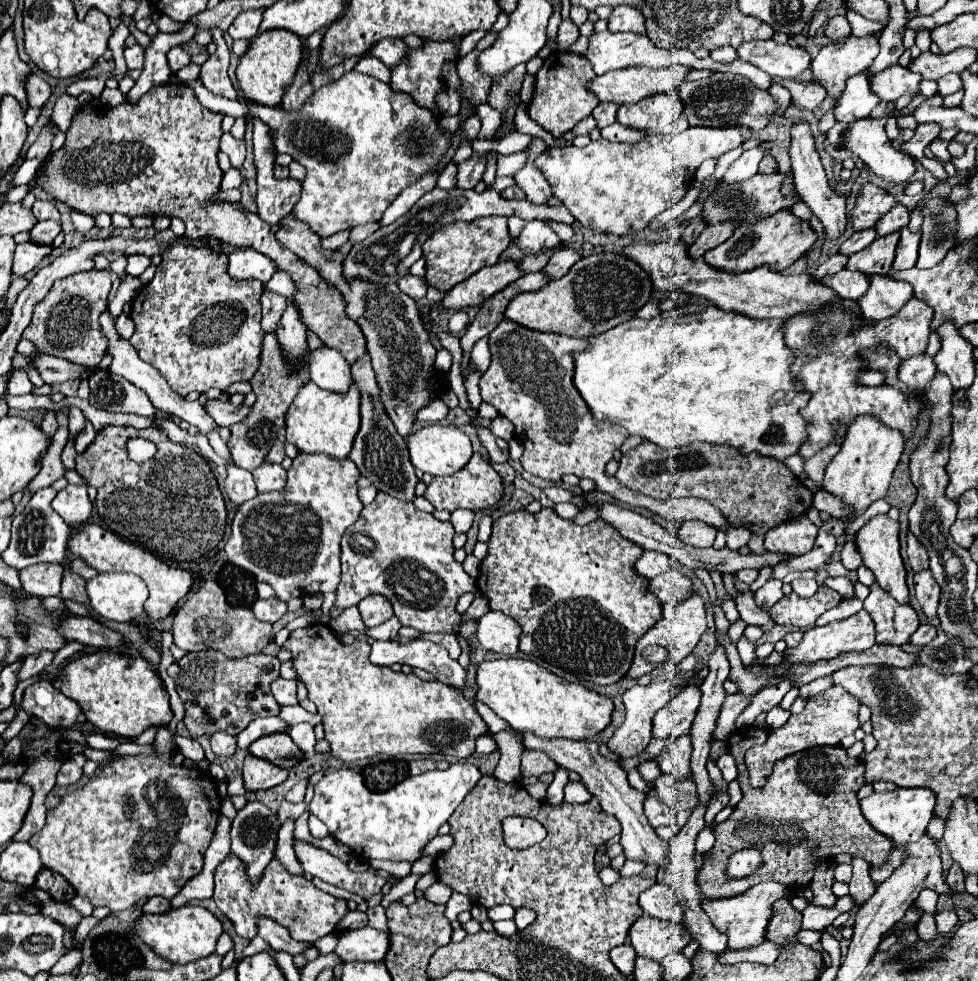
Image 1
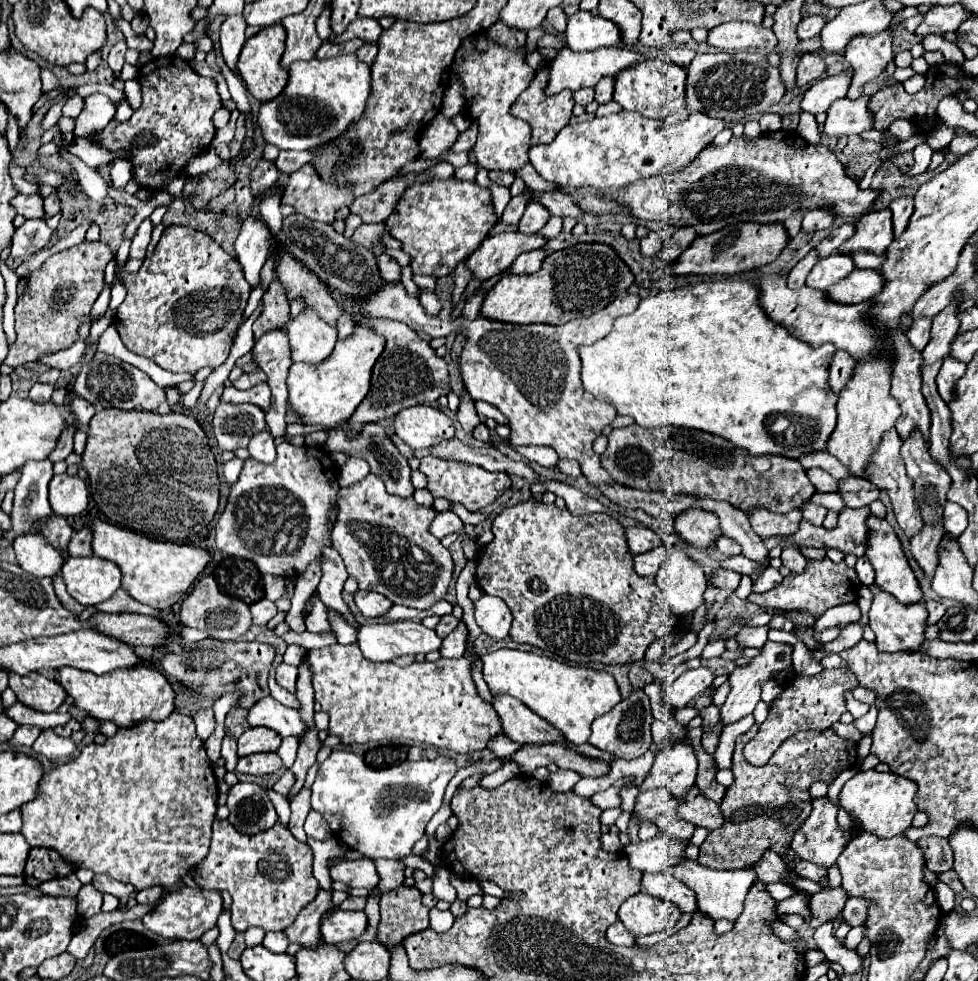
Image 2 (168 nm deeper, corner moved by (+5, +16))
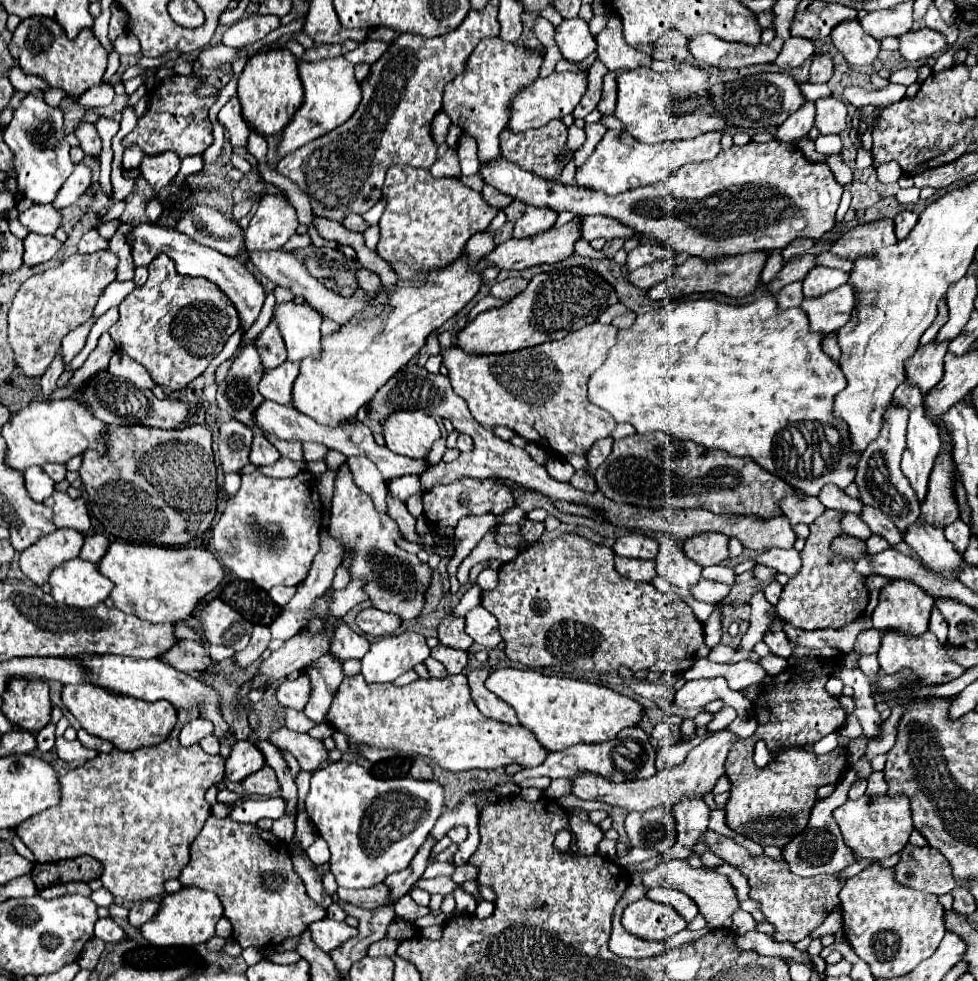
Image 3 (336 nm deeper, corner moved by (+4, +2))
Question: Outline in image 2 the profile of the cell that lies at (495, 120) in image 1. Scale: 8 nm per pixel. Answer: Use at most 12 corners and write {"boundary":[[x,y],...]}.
{"boundary":[[473,119],[468,130],[460,134],[451,150],[467,152],[469,160],[476,160],[472,150],[478,132]]}

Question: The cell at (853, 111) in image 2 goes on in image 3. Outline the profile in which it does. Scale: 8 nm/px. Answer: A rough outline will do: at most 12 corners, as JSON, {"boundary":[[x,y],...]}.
{"boundary":[[838,98],[816,100],[820,134],[848,130],[846,106]]}

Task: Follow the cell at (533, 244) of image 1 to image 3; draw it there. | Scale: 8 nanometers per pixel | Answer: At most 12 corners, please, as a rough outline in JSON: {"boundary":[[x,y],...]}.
{"boundary":[[528,206],[514,224],[514,238],[554,226],[554,210]]}

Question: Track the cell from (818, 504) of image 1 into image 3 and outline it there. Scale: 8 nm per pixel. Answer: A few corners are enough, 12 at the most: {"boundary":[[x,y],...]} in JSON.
{"boundary":[[864,506],[860,518],[874,534],[890,546],[902,540],[902,534],[880,510]]}

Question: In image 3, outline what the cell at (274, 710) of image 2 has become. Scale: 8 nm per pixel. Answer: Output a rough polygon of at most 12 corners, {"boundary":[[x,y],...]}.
{"boundary":[[274,730],[268,738],[312,772],[328,758],[322,740],[304,732]]}

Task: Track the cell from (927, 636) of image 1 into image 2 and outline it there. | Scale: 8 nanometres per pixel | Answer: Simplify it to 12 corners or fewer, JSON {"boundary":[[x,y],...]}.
{"boundary":[[927,602],[929,624],[937,624],[947,610],[943,602]]}

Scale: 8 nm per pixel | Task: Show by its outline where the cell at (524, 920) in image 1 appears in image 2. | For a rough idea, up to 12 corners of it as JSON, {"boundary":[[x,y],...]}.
{"boundary":[[475,878],[483,894],[497,898],[505,896],[505,892],[491,880]]}

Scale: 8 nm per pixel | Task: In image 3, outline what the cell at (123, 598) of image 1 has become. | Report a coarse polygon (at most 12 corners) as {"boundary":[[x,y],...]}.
{"boundary":[[80,558],[56,568],[54,600],[94,608],[110,598],[110,578]]}

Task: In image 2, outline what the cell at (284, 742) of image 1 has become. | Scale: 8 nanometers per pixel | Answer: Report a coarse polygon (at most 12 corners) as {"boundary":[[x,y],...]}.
{"boundary":[[247,728],[237,756],[275,752],[281,738],[267,728]]}

